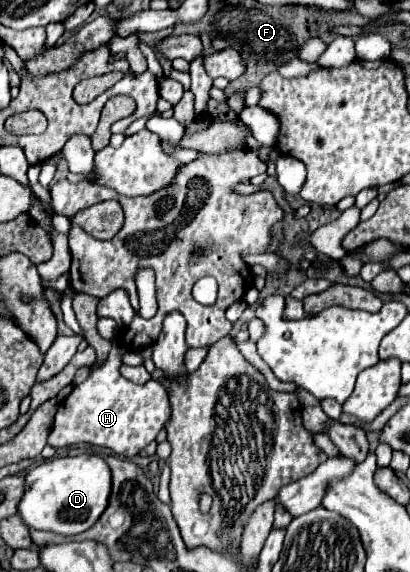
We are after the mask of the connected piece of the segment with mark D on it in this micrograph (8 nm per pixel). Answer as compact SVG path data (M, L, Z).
M79 454L51 458L27 472L27 490L19 502L21 520L35 530L51 530L63 536L75 536L89 530L105 512L111 494L111 468L99 456Z

